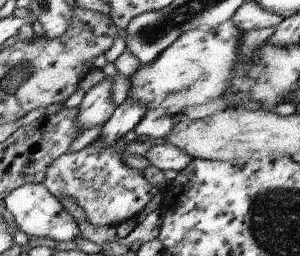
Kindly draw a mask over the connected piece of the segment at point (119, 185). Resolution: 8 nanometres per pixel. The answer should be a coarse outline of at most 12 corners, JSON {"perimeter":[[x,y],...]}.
{"perimeter":[[95,140],[55,157],[41,181],[96,227],[134,219],[151,185]]}

